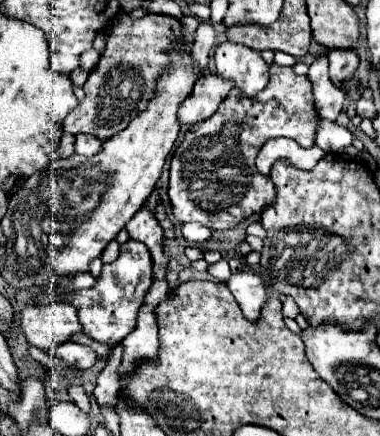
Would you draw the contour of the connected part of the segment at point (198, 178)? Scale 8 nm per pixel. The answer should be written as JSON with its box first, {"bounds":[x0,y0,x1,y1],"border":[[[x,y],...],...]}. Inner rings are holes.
{"bounds":[167,64,319,229],"border":[[[271,64],[269,72],[269,82],[265,89],[253,97],[241,95],[241,91],[233,89],[231,91],[233,97],[227,97],[209,119],[195,123],[185,133],[181,145],[173,153],[171,169],[169,169],[167,195],[169,195],[171,207],[173,207],[173,215],[179,223],[199,221],[209,229],[231,229],[231,227],[237,227],[241,223],[241,219],[255,215],[255,213],[261,213],[265,207],[269,207],[269,203],[273,203],[277,191],[275,191],[273,181],[269,181],[269,177],[265,177],[257,171],[257,167],[255,167],[257,151],[265,145],[267,139],[275,139],[275,137],[295,139],[305,149],[315,143],[319,115],[313,107],[311,81],[307,77],[295,75],[292,67],[280,67]]]}

